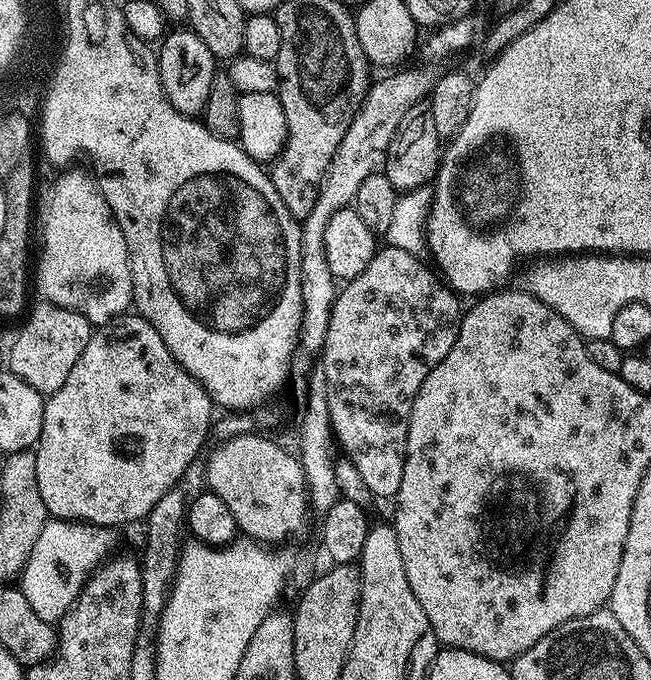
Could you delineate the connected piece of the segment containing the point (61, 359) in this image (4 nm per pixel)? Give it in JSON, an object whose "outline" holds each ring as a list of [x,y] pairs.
{"outline":[[[39,303],[31,305],[32,313],[30,308],[28,321],[21,326],[12,344],[7,367],[18,378],[30,382],[34,390],[51,394],[59,390],[70,370],[74,370],[74,362],[78,362],[82,350],[86,350],[86,342],[90,342],[94,328],[85,316],[74,310],[66,310],[57,304]]]}

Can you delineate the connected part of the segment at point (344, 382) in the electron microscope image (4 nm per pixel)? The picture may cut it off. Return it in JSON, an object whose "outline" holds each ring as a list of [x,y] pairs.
{"outline":[[[387,246],[381,247],[376,251],[370,258],[366,270],[362,270],[362,274],[358,274],[353,280],[347,281],[337,291],[336,301],[330,314],[330,326],[326,330],[326,338],[324,339],[322,349],[322,363],[326,370],[327,393],[329,395],[331,435],[334,437],[335,443],[336,440],[340,443],[340,448],[344,451],[341,453],[350,462],[354,462],[359,476],[366,481],[366,486],[370,486],[372,495],[376,498],[380,498],[380,496],[395,498],[398,494],[398,486],[402,486],[404,451],[408,441],[408,423],[410,422],[410,410],[414,406],[414,398],[418,394],[422,382],[426,382],[426,374],[430,374],[430,370],[434,370],[434,366],[438,366],[438,362],[442,362],[442,358],[446,358],[446,354],[450,354],[450,350],[454,346],[454,338],[458,338],[458,330],[460,329],[460,317],[462,315],[462,307],[460,308],[460,303],[462,303],[461,297],[453,292],[431,267],[428,269],[420,259],[421,257],[417,253]]]}

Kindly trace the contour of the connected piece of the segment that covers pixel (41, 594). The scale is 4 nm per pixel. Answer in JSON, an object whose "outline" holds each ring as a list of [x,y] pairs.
{"outline":[[[49,522],[42,526],[38,542],[18,577],[18,587],[39,618],[59,622],[68,613],[76,595],[84,588],[86,577],[105,559],[103,531],[83,522]]]}

